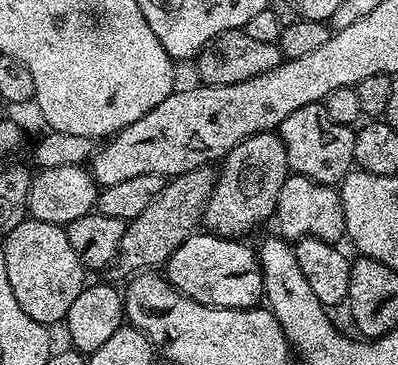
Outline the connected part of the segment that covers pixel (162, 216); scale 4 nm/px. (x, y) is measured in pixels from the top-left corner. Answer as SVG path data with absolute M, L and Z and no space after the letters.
M210 166L195 168L170 178L160 193L140 215L128 222L121 237L121 247L117 256L107 267L105 275L110 282L117 283L133 274L162 266L184 239L191 236L202 222L202 215L212 187L215 185L216 170Z

